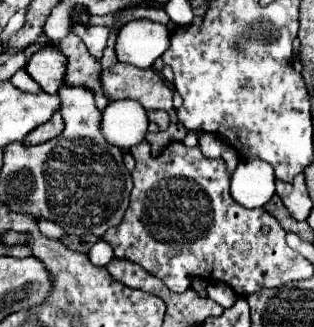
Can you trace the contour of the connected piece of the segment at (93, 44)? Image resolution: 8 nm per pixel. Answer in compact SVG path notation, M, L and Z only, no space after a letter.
M74 24L74 32L82 38L82 42L86 44L88 52L100 60L102 52L106 48L106 40L110 34L108 26L84 26L84 24Z

